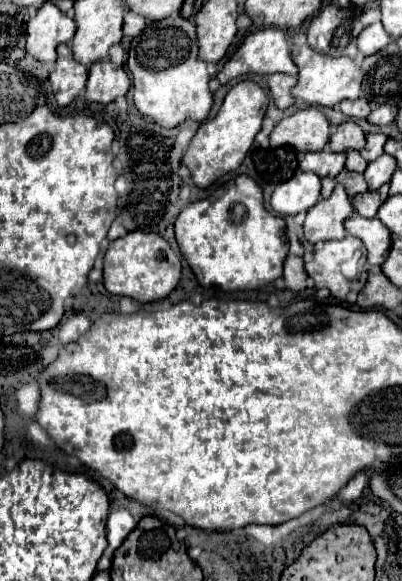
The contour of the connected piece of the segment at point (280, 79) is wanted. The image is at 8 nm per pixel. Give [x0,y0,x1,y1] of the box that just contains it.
[269,74,297,108]

